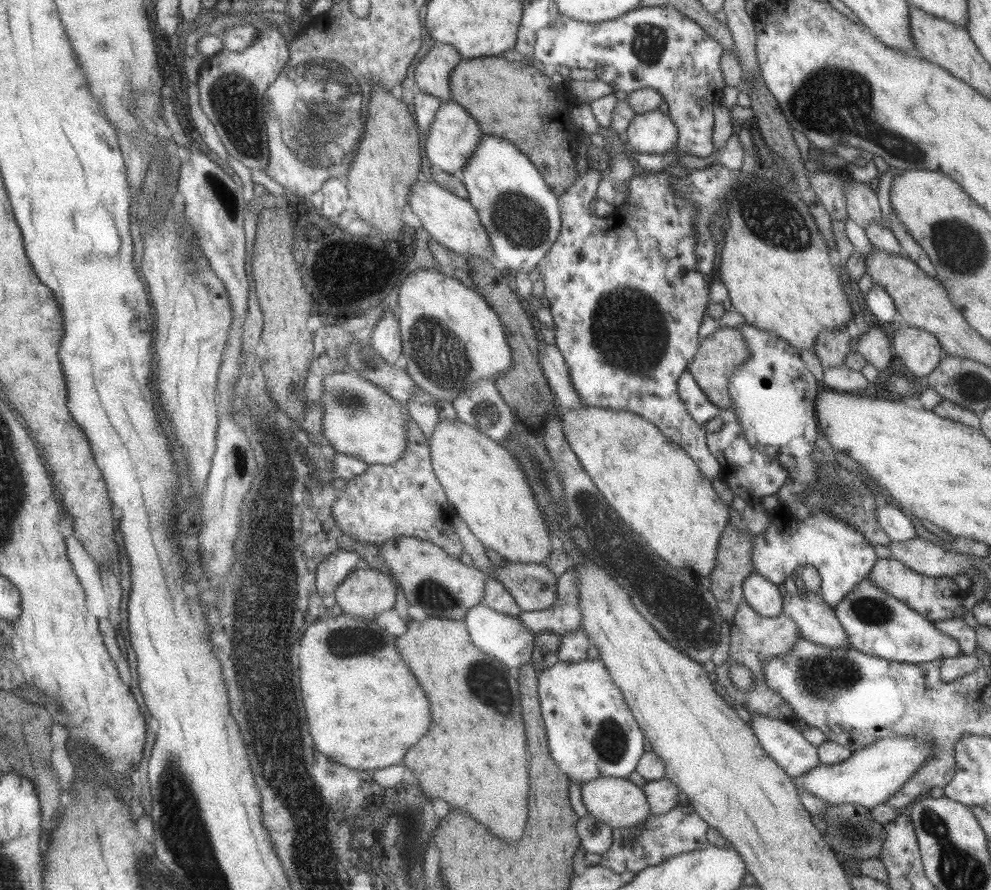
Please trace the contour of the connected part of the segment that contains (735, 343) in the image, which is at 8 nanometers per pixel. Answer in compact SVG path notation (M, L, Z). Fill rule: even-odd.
M716 327L714 332L700 339L697 350L687 366L686 372L693 377L693 381L701 389L705 398L715 406L723 409L730 408L730 400L726 391L729 376L738 370L741 364L745 364L749 351L741 336L740 327Z

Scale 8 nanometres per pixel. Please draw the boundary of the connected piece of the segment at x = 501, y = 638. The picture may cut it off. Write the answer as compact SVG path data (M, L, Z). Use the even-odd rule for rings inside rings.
M477 604L467 611L464 621L468 624L473 642L483 651L496 656L513 670L532 660L534 651L534 632L531 632L518 616L507 615L493 610L489 605Z

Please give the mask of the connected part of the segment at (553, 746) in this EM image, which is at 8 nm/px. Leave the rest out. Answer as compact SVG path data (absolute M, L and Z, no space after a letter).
M583 659L570 663L559 661L551 668L539 672L538 679L549 747L560 770L580 787L605 777L627 779L629 774L636 770L636 764L644 753L645 739L641 735L640 726L637 725L632 710L629 710L624 696L621 696L620 688L613 684L612 677L600 659Z

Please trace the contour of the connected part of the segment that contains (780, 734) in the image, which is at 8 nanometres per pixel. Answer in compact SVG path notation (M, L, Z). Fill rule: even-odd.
M751 713L750 716L750 728L759 742L759 747L787 776L797 778L821 763L817 758L817 748L806 742L801 732L790 724L761 713Z

